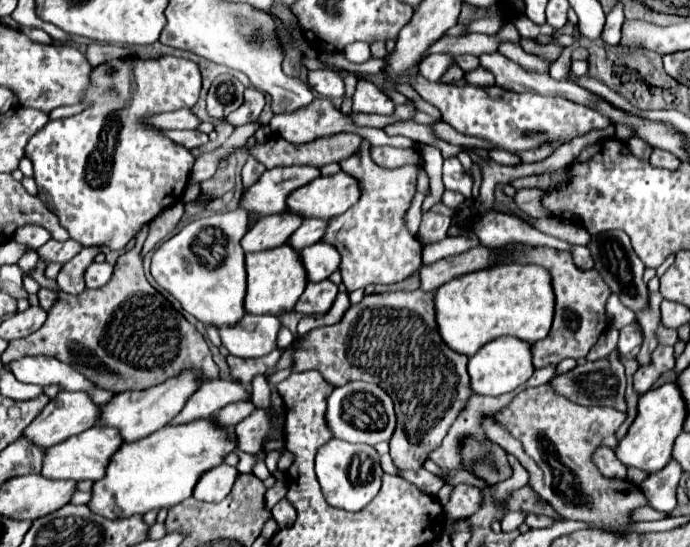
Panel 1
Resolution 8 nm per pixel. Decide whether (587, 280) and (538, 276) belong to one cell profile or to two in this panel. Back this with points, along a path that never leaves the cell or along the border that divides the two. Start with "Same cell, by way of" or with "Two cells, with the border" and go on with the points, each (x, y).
Two cells, with the border (506, 263), (541, 265), (552, 276), (552, 285), (556, 296), (553, 325), (551, 326), (550, 333), (548, 333), (544, 340), (531, 344)

